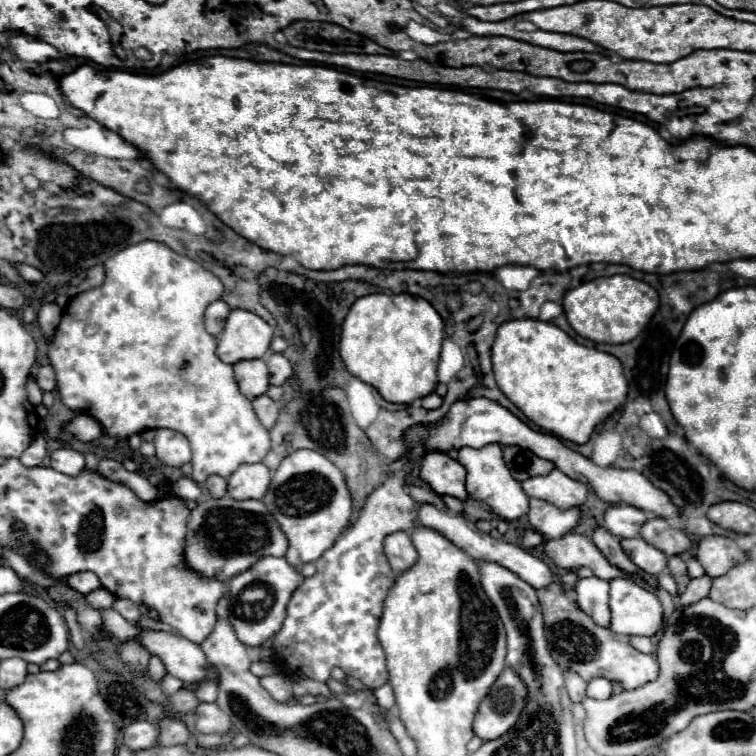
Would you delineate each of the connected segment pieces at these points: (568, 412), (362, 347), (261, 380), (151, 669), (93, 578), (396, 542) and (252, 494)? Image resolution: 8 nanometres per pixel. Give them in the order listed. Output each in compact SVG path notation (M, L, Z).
M534 318L500 324L492 346L492 370L498 388L544 432L584 444L594 428L626 400L628 384L616 356L572 340L552 322Z
M376 292L358 298L344 324L340 356L348 372L374 386L386 402L412 404L434 392L438 384L436 360L444 340L444 320L432 304L412 294Z
M240 360L234 364L234 374L236 374L236 380L238 380L238 386L240 386L240 392L254 400L262 394L266 394L268 386L270 386L270 374L268 374L268 368L264 364L264 360Z
M150 656L150 664L148 664L148 674L154 678L154 680L162 680L162 676L166 674L166 668L162 664L162 660L158 656Z
M78 572L68 576L68 584L78 590L80 594L90 594L94 590L98 590L102 586L102 582L98 580L98 576L94 572Z
M402 530L386 536L384 554L396 572L404 572L404 568L408 568L412 560L416 560L416 548L412 548L412 540L408 532Z
M242 464L228 476L226 494L234 500L262 500L270 484L270 470L264 464Z

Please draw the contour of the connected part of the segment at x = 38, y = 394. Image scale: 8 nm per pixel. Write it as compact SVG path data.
M28 378L26 388L28 388L28 400L32 400L34 406L42 406L42 390L38 388L38 384L32 378Z

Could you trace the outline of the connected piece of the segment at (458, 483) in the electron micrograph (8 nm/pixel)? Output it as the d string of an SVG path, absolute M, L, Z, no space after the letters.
M428 452L422 458L420 478L430 484L440 496L448 494L458 500L466 500L466 470L458 460L452 460L444 452Z

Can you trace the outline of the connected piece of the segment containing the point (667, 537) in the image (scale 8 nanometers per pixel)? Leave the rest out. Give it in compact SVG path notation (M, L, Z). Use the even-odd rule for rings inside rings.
M650 518L646 520L640 536L656 546L660 552L664 552L666 556L674 556L674 554L684 554L686 550L690 550L692 542L690 538L682 532L676 530L668 520L664 518Z

